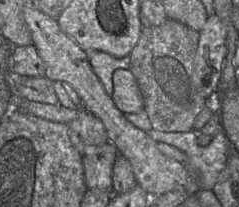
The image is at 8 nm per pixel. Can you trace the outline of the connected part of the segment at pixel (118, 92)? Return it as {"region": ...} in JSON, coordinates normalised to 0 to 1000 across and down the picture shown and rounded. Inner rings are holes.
{"region":[[[540,333],[477,343],[473,415],[469,478],[510,546],[577,546],[603,527],[594,449]]]}

